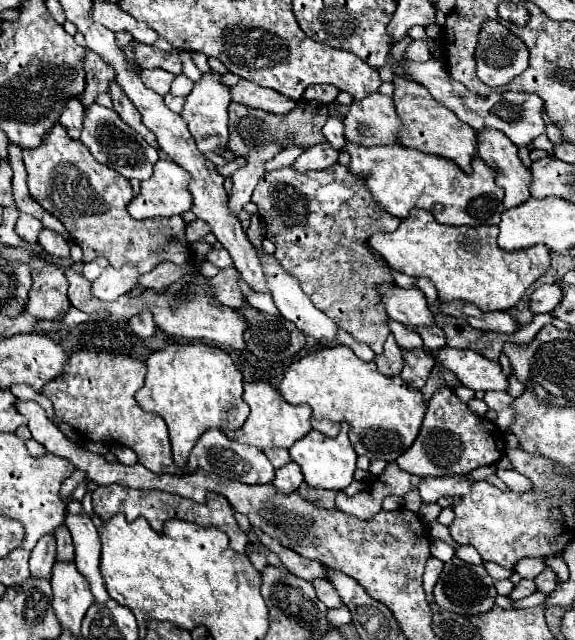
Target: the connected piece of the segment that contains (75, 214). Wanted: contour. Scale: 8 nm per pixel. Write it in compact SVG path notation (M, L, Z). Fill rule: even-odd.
M61 124L49 132L41 148L23 150L23 162L33 200L63 222L71 238L81 246L83 262L103 256L113 268L133 264L141 274L151 272L161 262L177 266L191 262L193 254L185 236L187 222L181 216L133 220L127 212L129 202L135 198L129 180L97 162L79 140L67 136Z

